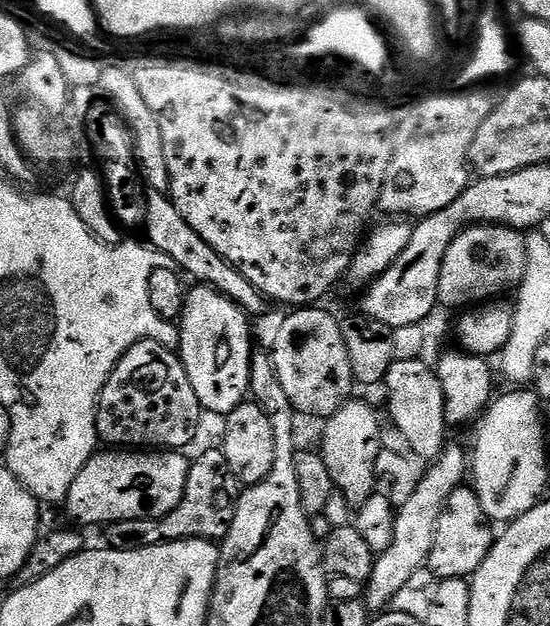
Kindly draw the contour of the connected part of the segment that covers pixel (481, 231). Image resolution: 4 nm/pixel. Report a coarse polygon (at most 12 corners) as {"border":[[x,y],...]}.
{"border":[[478,224],[440,264],[438,303],[467,308],[519,287],[526,235]]}

